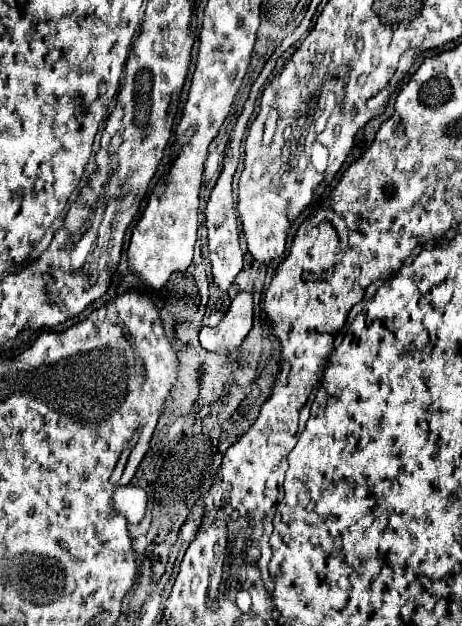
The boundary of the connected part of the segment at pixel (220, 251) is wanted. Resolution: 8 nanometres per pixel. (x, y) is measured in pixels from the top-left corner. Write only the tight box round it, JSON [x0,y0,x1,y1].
[206,83,267,289]

